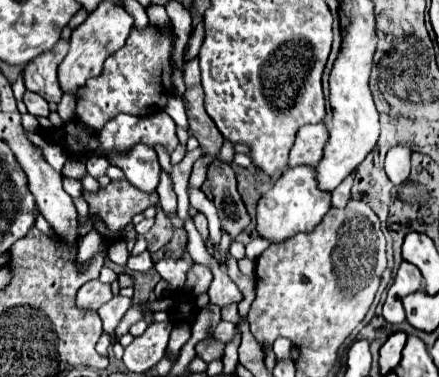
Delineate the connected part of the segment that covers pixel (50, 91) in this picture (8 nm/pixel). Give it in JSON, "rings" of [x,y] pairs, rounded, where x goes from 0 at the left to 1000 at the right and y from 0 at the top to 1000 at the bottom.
{"rings":[[[132,109],[114,141],[87,146],[55,178],[55,220],[64,241],[96,252],[114,273],[132,273],[141,257],[141,231],[132,215],[132,172],[155,141],[155,114]]]}

